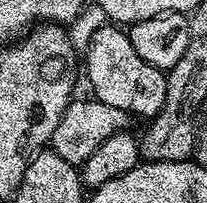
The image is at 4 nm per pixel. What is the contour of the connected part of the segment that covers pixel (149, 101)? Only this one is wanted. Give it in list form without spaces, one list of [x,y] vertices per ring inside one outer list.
[[[107,24],[100,27],[96,36],[86,45],[84,51],[84,70],[90,81],[93,97],[104,104],[112,104],[112,108],[125,110],[131,116],[143,114],[146,120],[154,118],[162,110],[166,99],[166,74],[148,64],[148,60],[140,60],[136,56],[136,48],[132,48],[129,33],[121,25]]]

